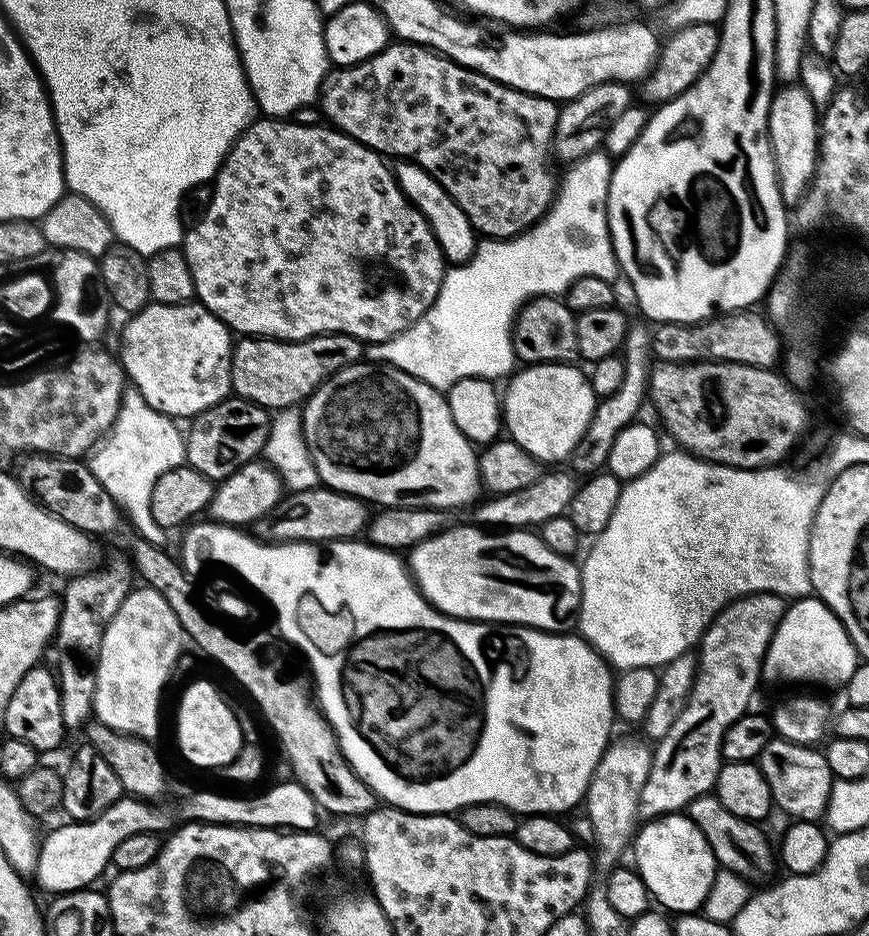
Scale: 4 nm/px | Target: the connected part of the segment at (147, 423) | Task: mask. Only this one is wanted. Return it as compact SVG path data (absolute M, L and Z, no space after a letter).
M128 390L123 393L120 408L117 411L116 423L112 429L103 437L100 449L90 459L90 467L94 478L102 482L102 486L111 494L112 499L120 505L123 515L132 519L132 524L137 528L139 535L144 538L156 538L161 535L162 530L154 522L152 513L152 491L162 478L170 470L181 467L186 460L186 436L179 428L177 421L171 416L164 416L158 410L154 410L135 390Z

